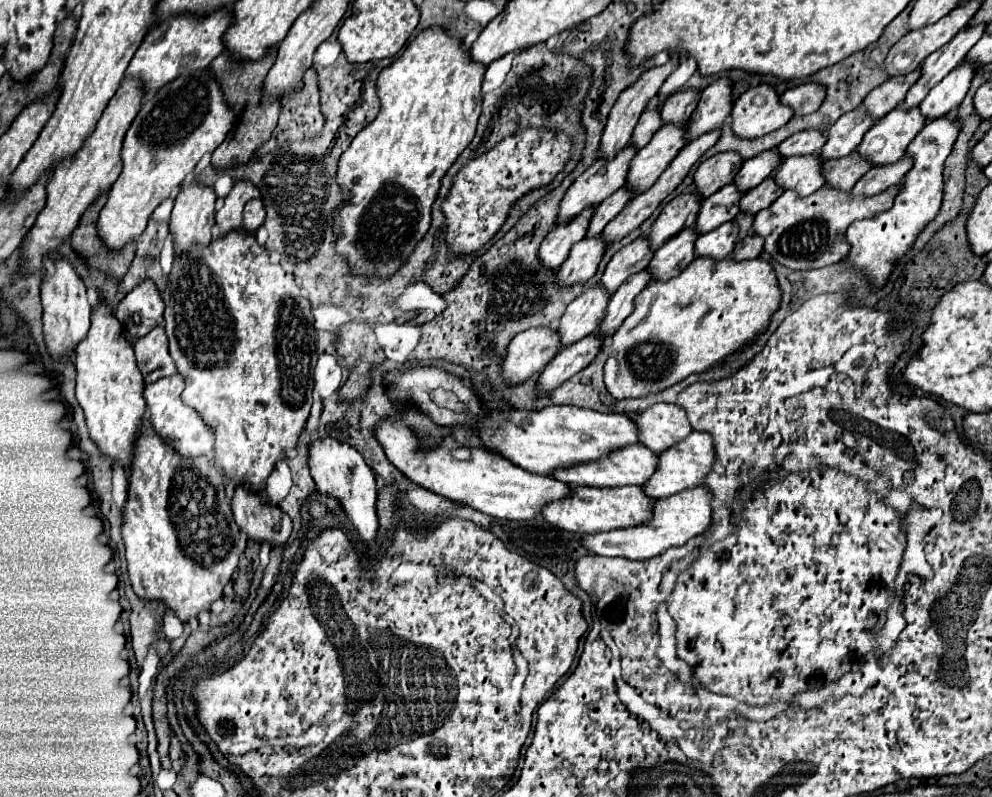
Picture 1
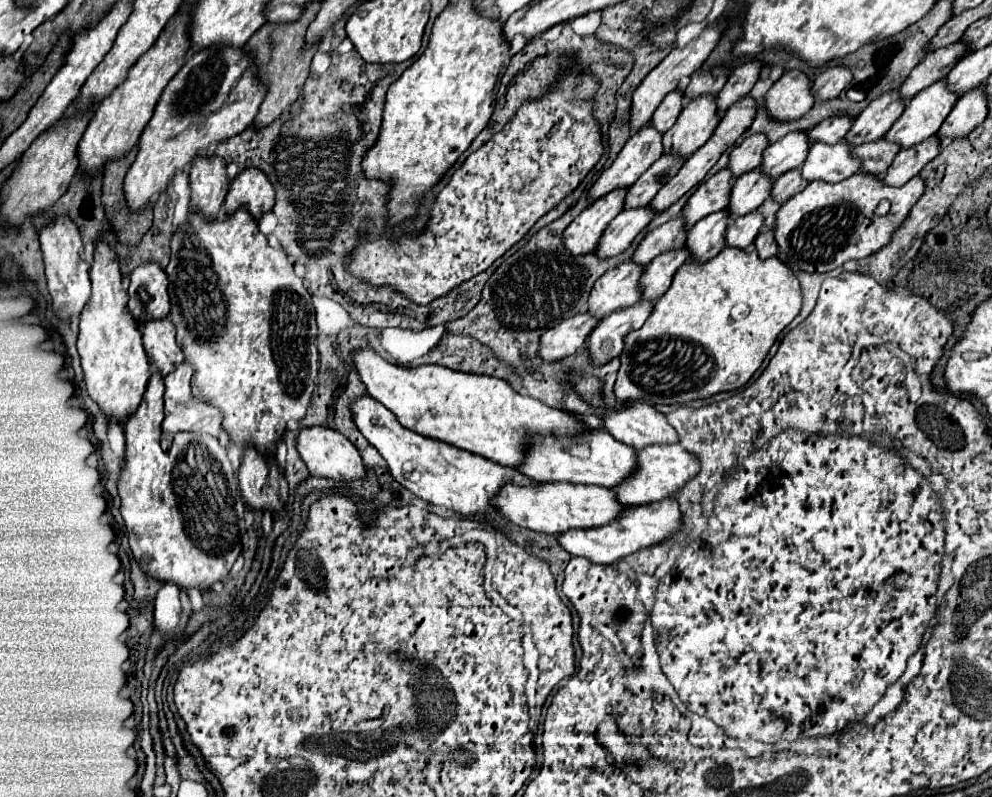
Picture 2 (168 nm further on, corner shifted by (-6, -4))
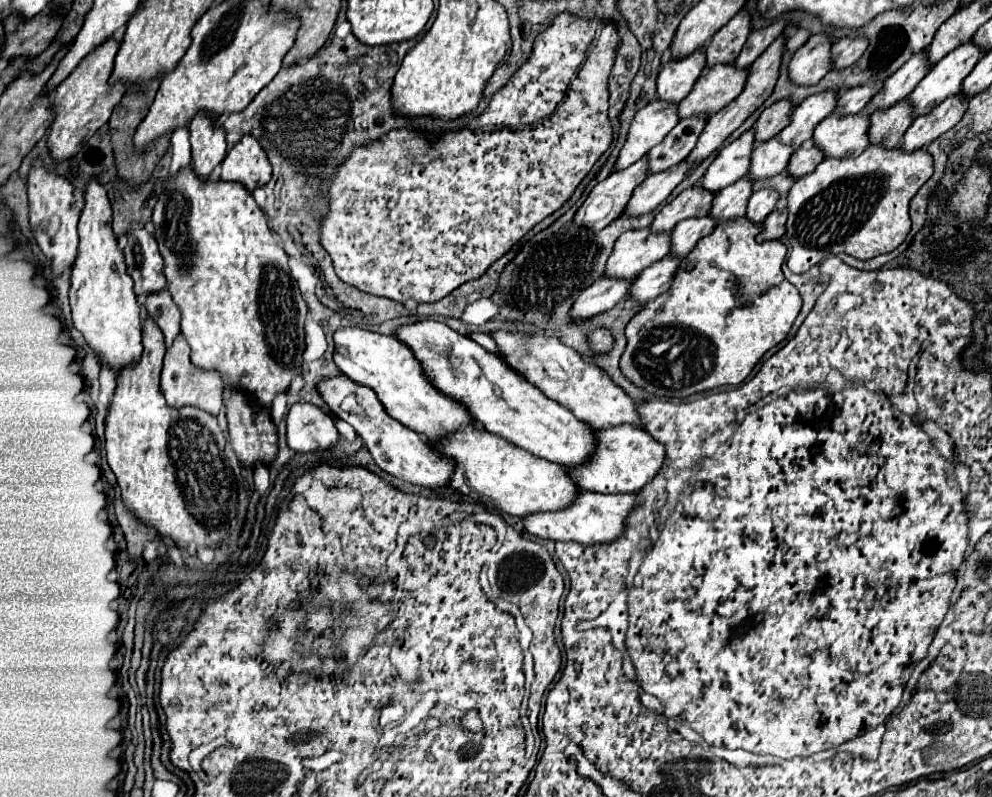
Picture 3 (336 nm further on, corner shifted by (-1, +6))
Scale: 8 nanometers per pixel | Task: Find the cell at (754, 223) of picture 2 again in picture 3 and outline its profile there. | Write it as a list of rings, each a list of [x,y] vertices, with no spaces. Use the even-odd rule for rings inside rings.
[[[761,189],[757,193],[753,193],[747,201],[747,213],[745,217],[753,223],[761,223],[775,207],[775,201],[777,201],[777,193],[771,191],[771,189]]]

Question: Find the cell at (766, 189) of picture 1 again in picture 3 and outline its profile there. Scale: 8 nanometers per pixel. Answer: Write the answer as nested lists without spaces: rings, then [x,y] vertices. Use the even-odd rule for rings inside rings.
[[[811,145],[809,149],[807,147],[799,147],[791,155],[791,161],[787,165],[787,175],[799,179],[799,177],[811,173],[821,161],[823,161],[823,153],[815,145]]]

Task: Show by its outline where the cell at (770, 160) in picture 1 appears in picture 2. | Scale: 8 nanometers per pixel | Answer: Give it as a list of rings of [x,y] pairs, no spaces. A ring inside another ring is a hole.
[[[794,131],[786,137],[782,137],[780,141],[772,143],[766,149],[766,159],[762,161],[762,169],[770,175],[770,177],[780,177],[782,173],[796,169],[804,163],[806,155],[810,149],[810,139],[808,133],[800,133]]]

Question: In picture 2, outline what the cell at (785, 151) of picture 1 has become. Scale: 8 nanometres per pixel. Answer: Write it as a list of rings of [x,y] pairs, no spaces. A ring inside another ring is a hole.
[[[834,115],[834,117],[818,123],[818,127],[812,127],[808,131],[808,137],[812,143],[822,141],[822,143],[832,145],[832,143],[838,143],[840,139],[846,137],[852,123],[854,123],[854,117],[850,117],[850,115]]]

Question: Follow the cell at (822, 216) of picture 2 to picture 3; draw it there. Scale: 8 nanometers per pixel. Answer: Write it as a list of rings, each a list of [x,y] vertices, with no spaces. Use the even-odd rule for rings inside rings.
[[[869,145],[859,157],[855,159],[825,159],[817,165],[813,173],[799,177],[787,195],[787,209],[789,221],[785,225],[783,239],[791,247],[787,255],[787,265],[793,273],[805,273],[819,261],[827,259],[829,255],[849,253],[857,259],[871,259],[881,253],[893,251],[897,245],[903,243],[911,229],[909,219],[909,203],[921,185],[933,175],[933,159],[925,149],[903,153],[901,149],[883,149]]]

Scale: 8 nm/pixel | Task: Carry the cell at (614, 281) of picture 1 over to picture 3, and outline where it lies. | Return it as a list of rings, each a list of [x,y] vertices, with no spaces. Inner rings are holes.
[[[699,185],[685,189],[681,195],[677,195],[671,203],[667,203],[653,219],[649,229],[653,233],[669,233],[673,225],[677,225],[683,219],[693,217],[705,217],[711,209],[713,193],[701,189]]]

